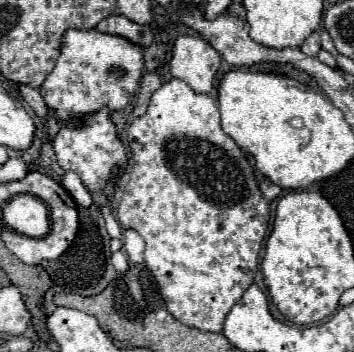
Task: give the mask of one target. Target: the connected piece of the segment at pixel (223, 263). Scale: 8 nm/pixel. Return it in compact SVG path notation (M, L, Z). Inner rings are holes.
M170 80L166 84L162 84L160 90L156 90L152 94L148 106L148 112L140 118L136 118L130 128L128 128L128 146L132 152L132 172L130 172L130 180L126 186L126 192L118 204L118 220L122 224L122 228L130 228L136 230L144 242L146 242L146 250L144 250L144 260L146 260L146 268L152 272L152 276L156 278L156 284L160 288L160 294L166 302L168 312L180 320L186 326L198 328L198 330L206 330L206 332L220 332L222 324L224 324L224 316L230 312L232 304L236 304L236 300L240 300L240 296L246 292L246 288L254 282L254 274L258 268L258 254L260 254L260 246L264 240L264 234L268 230L268 220L270 220L270 208L268 202L264 200L260 188L258 188L258 180L254 176L254 170L248 162L248 158L242 154L242 150L236 146L236 142L224 134L222 126L220 126L220 112L218 112L218 104L214 100L214 96L210 94L196 94L184 80Z

